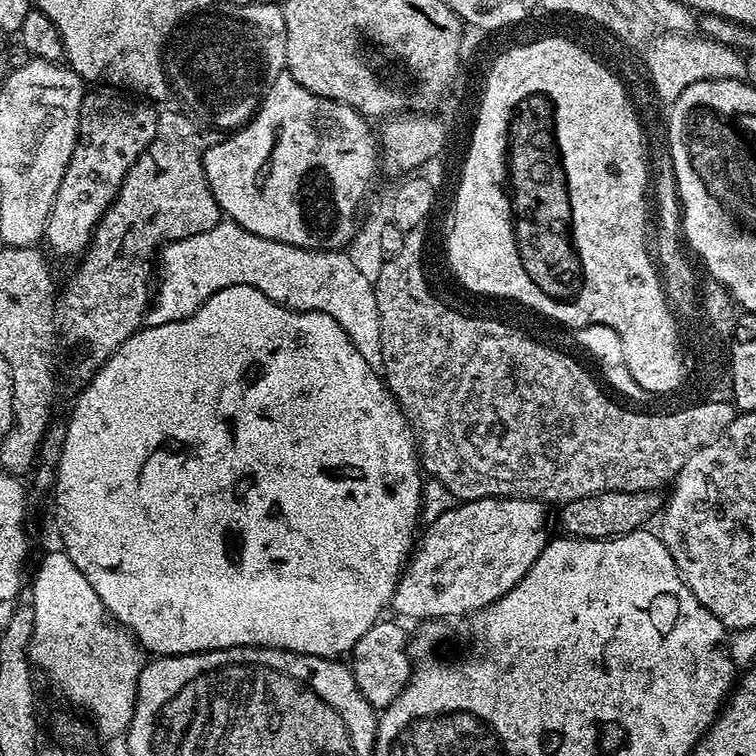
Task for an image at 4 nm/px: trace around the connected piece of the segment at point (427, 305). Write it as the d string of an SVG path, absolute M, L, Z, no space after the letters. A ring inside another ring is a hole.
M423 231L404 233L402 250L398 254L387 257L380 268L380 273L374 276L376 301L378 302L378 318L380 319L380 337L382 338L382 375L388 391L400 404L404 417L412 425L412 431L418 441L418 455L423 471L431 479L442 482L446 490L457 501L481 500L491 496L517 496L523 500L542 500L545 505L559 506L593 496L599 492L655 492L671 485L676 476L686 466L690 454L694 454L702 446L714 442L714 438L721 436L734 422L737 410L736 405L727 399L720 398L716 402L694 404L685 408L672 410L669 416L659 416L656 410L640 410L644 412L631 412L628 408L619 408L602 389L596 385L596 380L575 360L548 344L539 344L528 336L523 336L516 328L508 324L499 324L496 320L479 320L476 316L459 316L452 308L447 308L440 300L435 300L428 293L424 285L424 268L420 259L424 256Z

